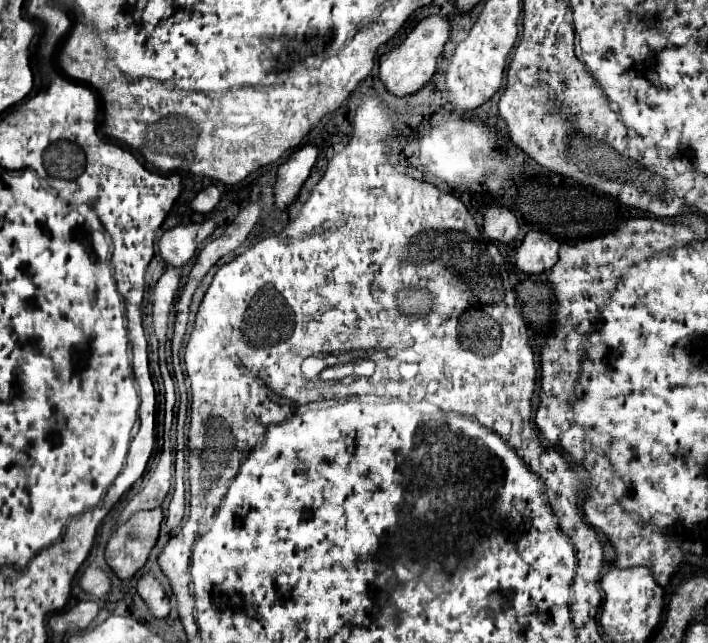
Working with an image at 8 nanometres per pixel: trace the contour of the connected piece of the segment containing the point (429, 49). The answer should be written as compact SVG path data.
M430 15L422 19L412 33L400 43L400 47L380 57L380 81L386 89L398 97L416 93L436 71L436 57L442 53L444 43L450 39L450 17L448 15Z

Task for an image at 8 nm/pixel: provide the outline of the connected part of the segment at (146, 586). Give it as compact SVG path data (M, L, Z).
M144 573L138 579L138 593L156 617L166 617L170 613L170 601L164 593L164 587L152 573Z

